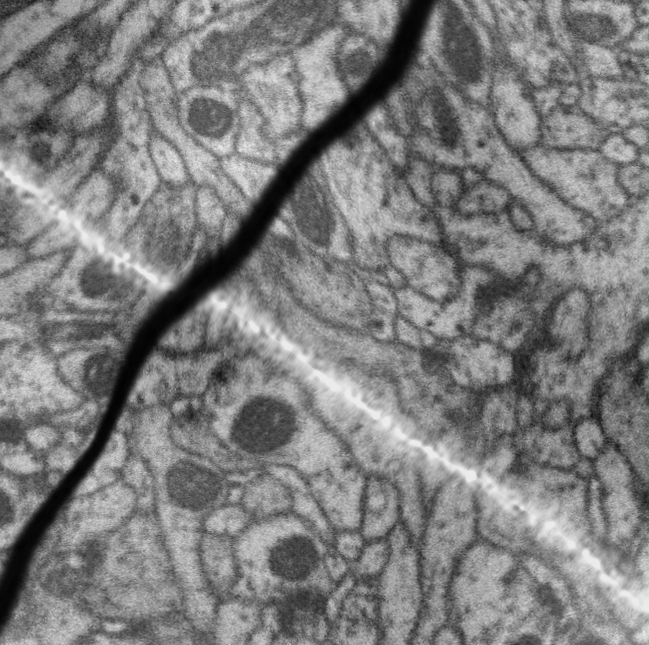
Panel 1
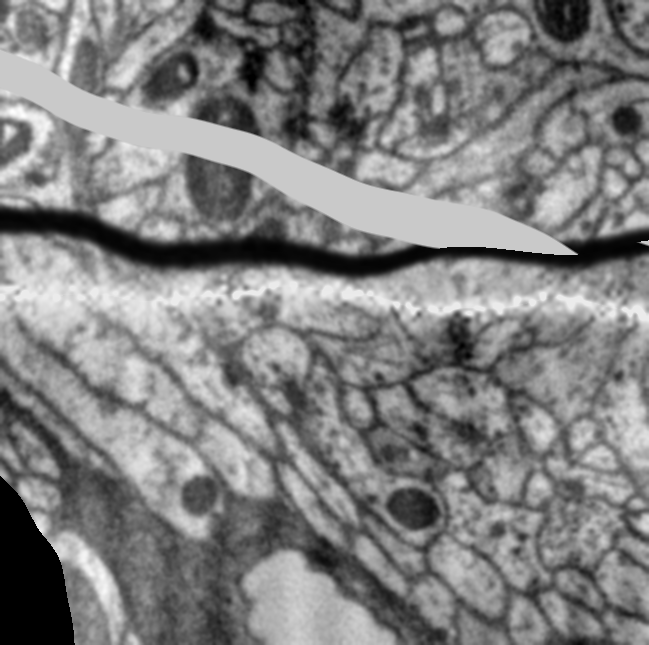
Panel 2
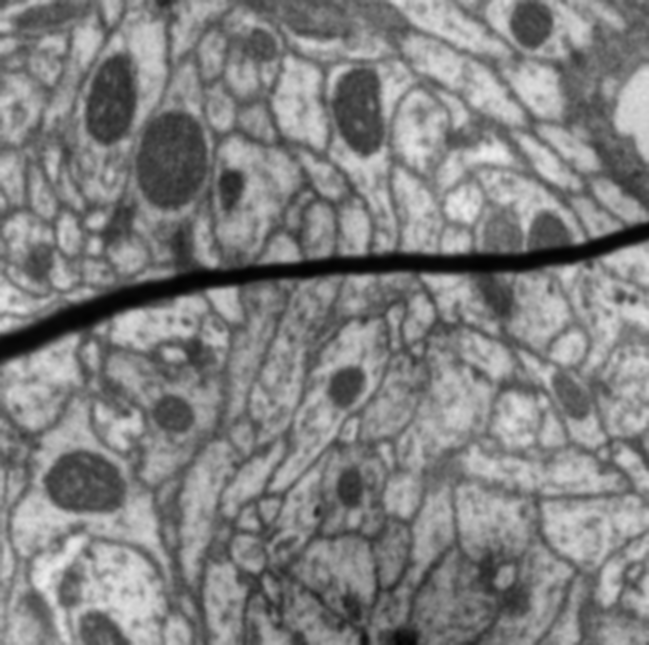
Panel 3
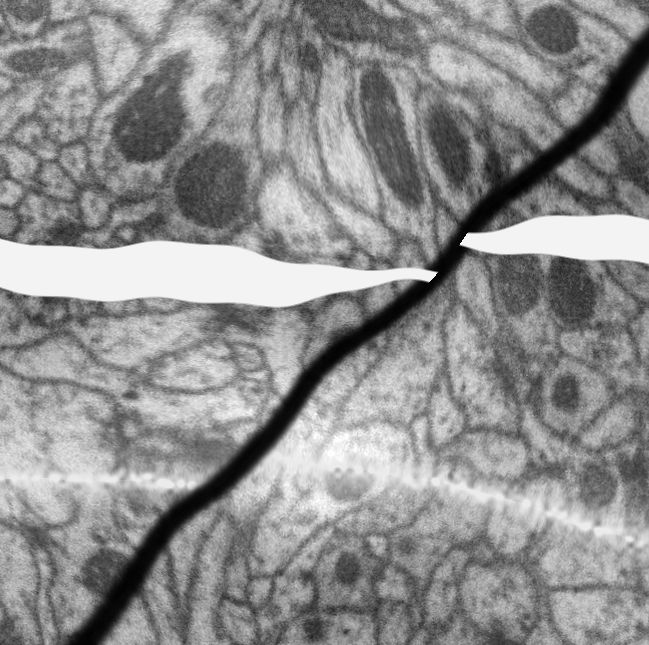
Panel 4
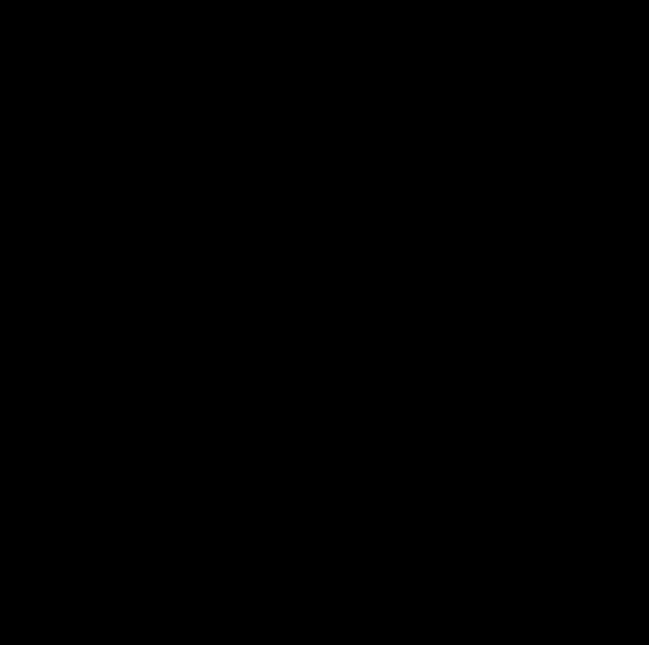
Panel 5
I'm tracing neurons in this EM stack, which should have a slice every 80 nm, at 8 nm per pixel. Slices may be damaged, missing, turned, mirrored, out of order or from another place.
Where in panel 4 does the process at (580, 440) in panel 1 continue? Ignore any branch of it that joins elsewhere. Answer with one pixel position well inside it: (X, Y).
(7, 506)

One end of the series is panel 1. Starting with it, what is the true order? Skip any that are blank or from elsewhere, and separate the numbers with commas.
1, 4, 3, 2

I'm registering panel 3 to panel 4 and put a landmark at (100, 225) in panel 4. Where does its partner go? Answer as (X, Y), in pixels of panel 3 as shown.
(77, 239)

